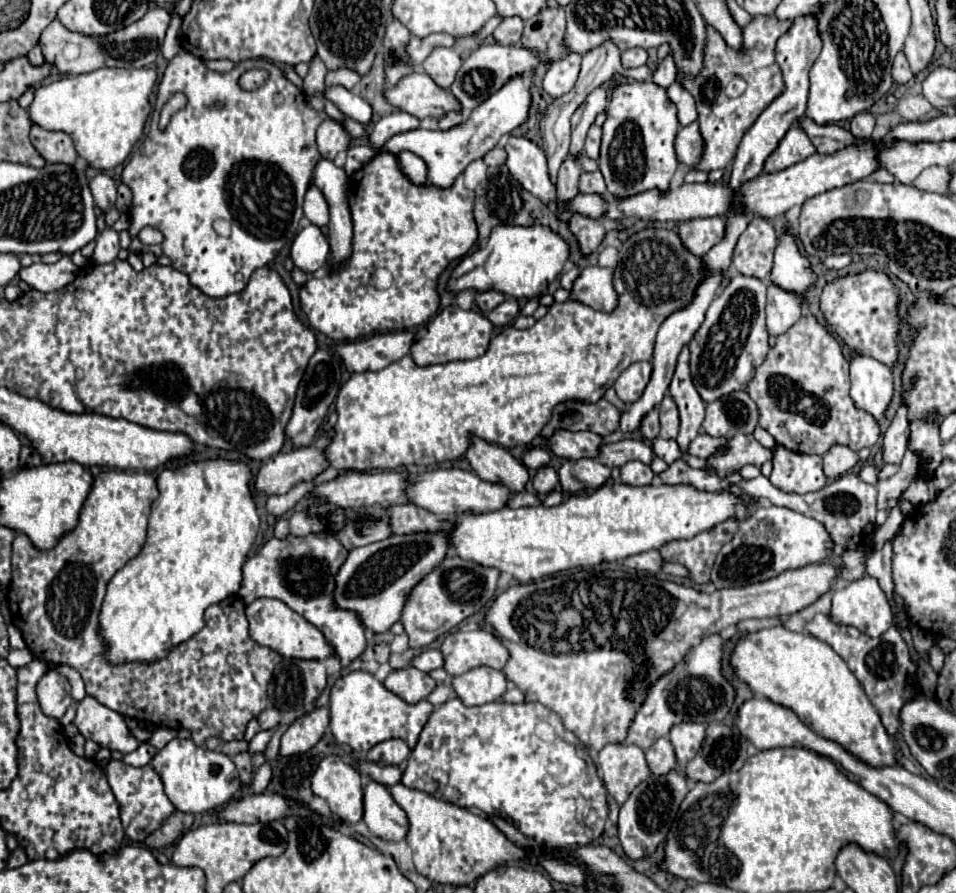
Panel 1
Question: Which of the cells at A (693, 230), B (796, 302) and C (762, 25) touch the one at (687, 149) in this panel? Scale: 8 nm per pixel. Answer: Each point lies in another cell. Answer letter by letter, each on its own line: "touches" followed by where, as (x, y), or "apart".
A: apart
B: apart
C: touches (703, 143)

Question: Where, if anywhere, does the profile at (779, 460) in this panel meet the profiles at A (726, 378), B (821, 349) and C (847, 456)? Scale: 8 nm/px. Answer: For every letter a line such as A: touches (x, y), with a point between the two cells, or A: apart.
A: apart
B: touches (799, 451)
C: touches (823, 472)

